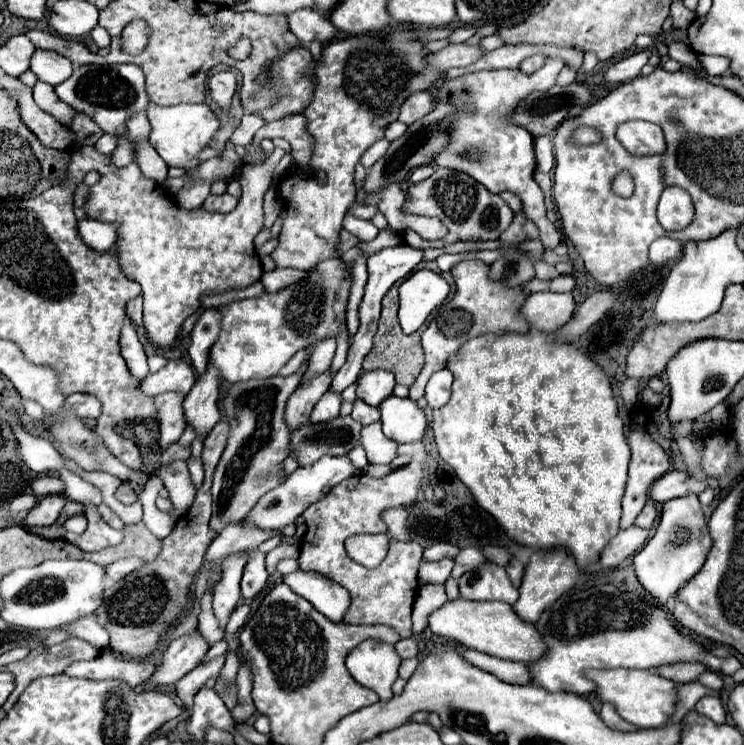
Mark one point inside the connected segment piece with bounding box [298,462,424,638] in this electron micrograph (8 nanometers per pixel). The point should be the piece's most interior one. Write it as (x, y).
(385, 595)

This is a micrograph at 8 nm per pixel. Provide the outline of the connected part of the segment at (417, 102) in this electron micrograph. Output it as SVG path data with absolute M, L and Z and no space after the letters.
M428 90L410 94L410 96L404 100L404 104L400 106L400 116L398 116L398 120L410 126L410 124L414 124L416 120L420 120L422 116L426 116L434 106L436 106L436 104L434 104L434 96L432 96Z

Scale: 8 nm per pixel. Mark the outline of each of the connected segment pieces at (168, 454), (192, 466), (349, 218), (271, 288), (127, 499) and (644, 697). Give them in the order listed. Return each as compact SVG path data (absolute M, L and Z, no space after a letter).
M170 444L163 453L163 464L170 464L172 460L188 460L190 458L190 446L184 448L180 444Z
M198 456L198 458L190 458L190 460L188 460L188 470L190 470L190 474L194 476L194 484L196 484L196 486L200 486L200 484L202 484L202 480L204 480L204 466L202 466L200 456Z
M346 214L346 216L344 216L344 228L346 228L348 232L352 232L354 236L358 236L362 242L374 240L374 238L378 236L378 232L380 232L372 222L360 220L360 218L352 216L352 214Z
M276 268L272 272L264 272L260 282L266 286L268 292L280 292L282 288L288 288L296 282L306 278L304 270L294 270L294 268Z
M124 484L118 488L118 500L122 500L124 504L132 504L132 502L138 502L138 494L132 490L130 484Z
M590 670L588 678L598 684L596 696L602 702L612 702L620 716L632 722L636 728L662 728L668 724L670 716L674 714L678 684L658 676L652 670Z

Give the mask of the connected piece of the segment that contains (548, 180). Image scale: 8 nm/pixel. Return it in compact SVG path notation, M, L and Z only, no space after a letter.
M538 170L538 172L536 172L536 182L538 182L538 186L542 188L542 192L544 192L544 196L546 196L546 206L548 206L548 210L552 210L552 208L554 208L554 200L552 200L552 176Z

